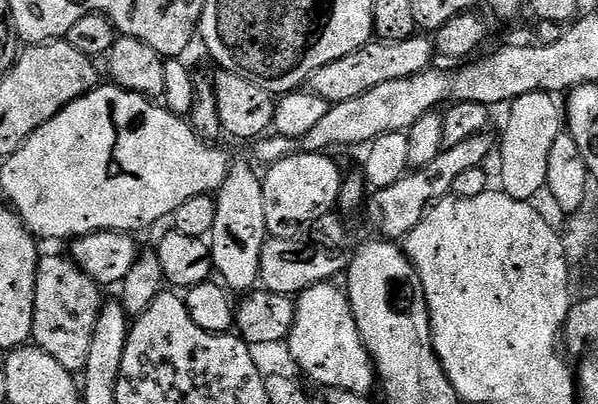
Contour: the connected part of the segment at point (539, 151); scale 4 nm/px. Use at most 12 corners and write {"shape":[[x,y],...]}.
{"shape":[[538,90],[510,103],[498,143],[502,193],[547,186],[565,114]]}

